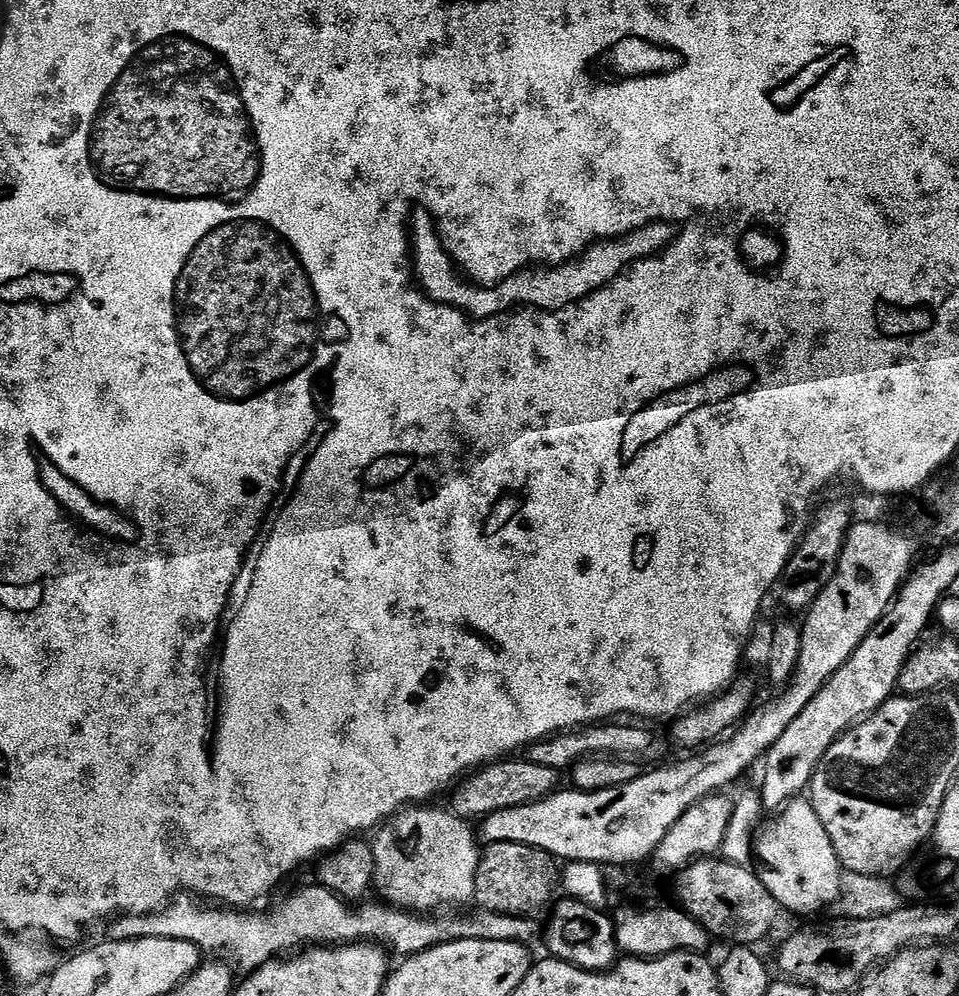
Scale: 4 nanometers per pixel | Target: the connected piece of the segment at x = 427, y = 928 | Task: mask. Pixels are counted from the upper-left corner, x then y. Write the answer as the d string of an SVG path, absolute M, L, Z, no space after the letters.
M319 886L294 893L269 916L252 916L256 914L248 910L225 910L220 906L208 906L212 908L204 908L199 912L188 900L191 899L177 899L161 912L150 916L125 915L117 919L111 925L111 939L134 940L145 936L182 939L184 942L196 944L201 953L219 954L227 963L234 966L237 973L251 974L263 964L269 964L271 960L283 957L304 945L339 946L375 942L389 953L397 952L397 957L407 958L417 956L435 944L448 944L452 940L489 940L531 945L532 939L536 936L535 919L483 910L473 910L469 916L428 914L423 920L420 917L423 915L394 908L383 902L364 902L359 905L360 912L355 912L352 909L355 907L349 901L341 900L330 889Z

